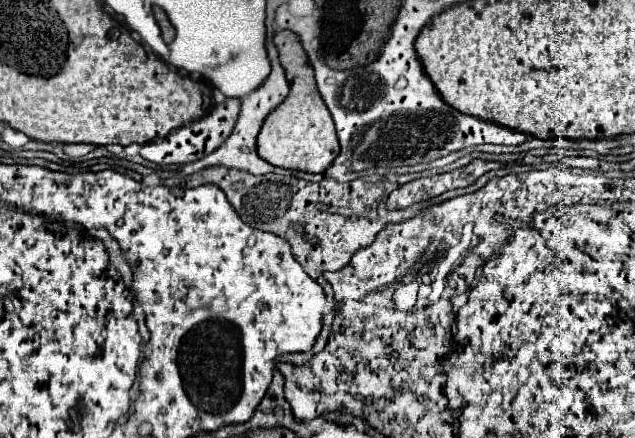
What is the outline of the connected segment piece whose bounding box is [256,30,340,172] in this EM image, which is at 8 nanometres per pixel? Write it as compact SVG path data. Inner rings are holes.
M288 30L276 32L274 46L278 48L280 64L286 72L286 80L290 82L290 92L284 98L284 102L278 104L266 116L256 138L256 150L260 158L272 166L302 170L302 172L324 172L340 150L340 144L336 142L334 122L316 90L316 80L308 64L308 58L304 56L298 36Z

